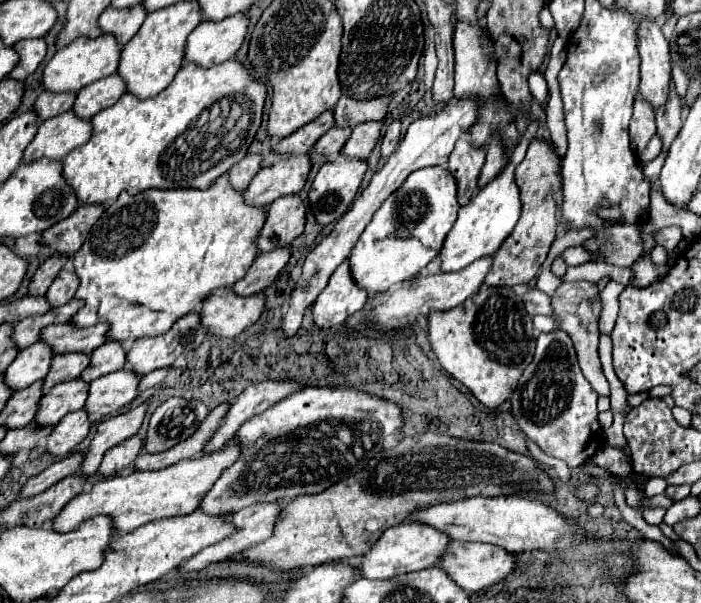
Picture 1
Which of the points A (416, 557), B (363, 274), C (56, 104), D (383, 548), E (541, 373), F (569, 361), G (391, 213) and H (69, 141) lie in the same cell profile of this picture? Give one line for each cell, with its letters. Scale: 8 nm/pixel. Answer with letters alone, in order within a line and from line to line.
A D
B G
C
E F
H

